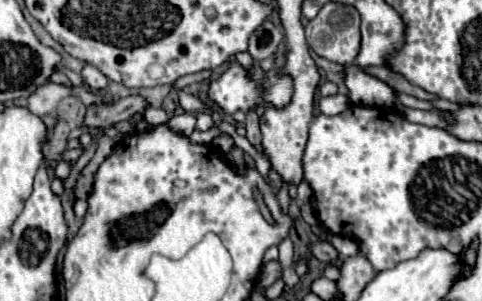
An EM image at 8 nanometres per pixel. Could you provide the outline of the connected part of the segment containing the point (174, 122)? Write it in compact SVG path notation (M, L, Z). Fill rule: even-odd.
M182 113L182 115L174 115L174 117L170 117L164 125L170 127L172 131L180 133L180 135L190 137L192 131L194 131L194 125L196 125L196 117L194 117L192 113Z

